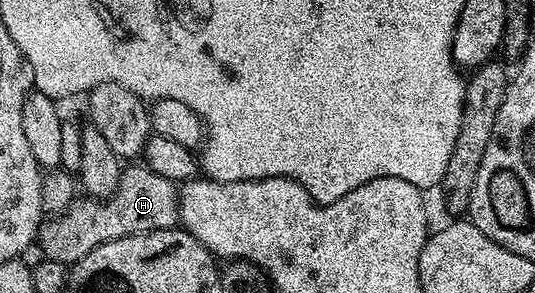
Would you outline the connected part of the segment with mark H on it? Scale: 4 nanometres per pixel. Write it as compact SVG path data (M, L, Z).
M131 163L119 176L117 191L111 197L79 199L58 216L48 216L39 227L37 244L44 249L46 260L74 267L93 247L101 247L101 243L138 233L174 229L179 224L176 182L157 175L146 164Z

